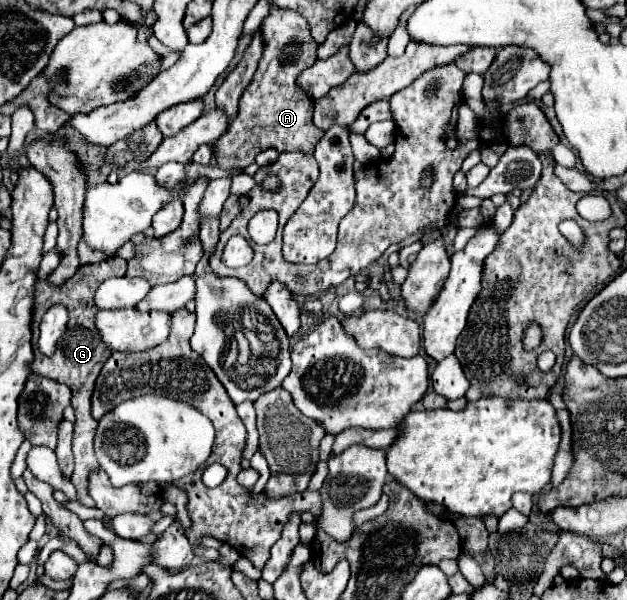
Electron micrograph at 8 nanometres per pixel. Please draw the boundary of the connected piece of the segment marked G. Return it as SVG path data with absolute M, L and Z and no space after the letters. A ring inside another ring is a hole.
M114 258L114 260L104 260L98 264L88 264L78 268L78 272L66 282L62 284L62 288L52 288L46 282L36 282L34 286L34 318L32 318L32 346L36 346L36 338L38 338L38 324L40 318L44 316L44 312L48 308L52 308L54 304L62 304L68 310L68 326L66 326L66 334L62 336L62 340L56 346L56 352L52 356L42 356L40 352L34 350L34 360L30 364L30 370L38 376L46 376L50 380L58 380L62 384L66 384L72 390L72 408L76 412L76 424L74 424L74 440L72 440L72 450L74 450L74 472L70 476L72 484L78 490L76 500L84 506L94 508L94 500L90 500L88 494L88 482L90 482L90 474L94 472L94 468L98 468L96 460L94 460L94 450L92 450L92 440L94 440L94 428L96 428L96 420L90 414L90 398L94 392L94 382L104 366L104 362L110 358L112 350L106 346L106 342L102 340L102 336L98 334L96 328L96 304L94 304L94 292L96 288L112 278L112 276L124 276L126 274L126 260L122 258Z

